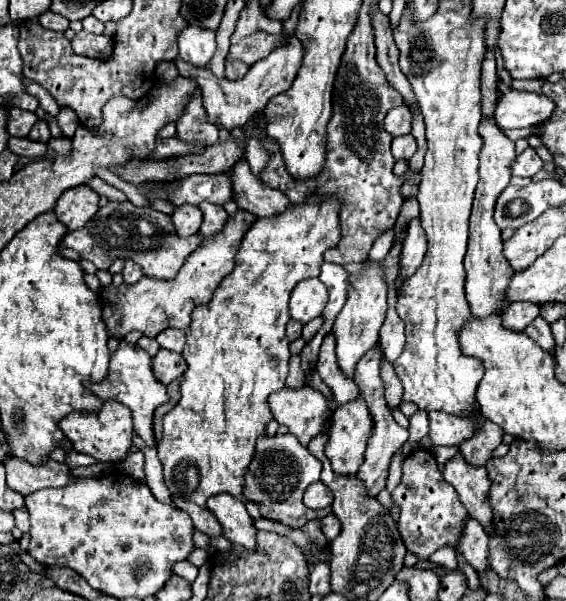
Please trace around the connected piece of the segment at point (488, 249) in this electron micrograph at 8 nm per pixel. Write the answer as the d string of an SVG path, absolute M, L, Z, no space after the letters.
M483 120L479 126L479 134L483 138L481 148L481 164L479 164L479 184L475 192L473 212L469 220L469 248L465 256L465 272L467 272L467 302L475 318L487 318L491 314L501 314L507 306L507 286L513 278L513 268L503 258L503 238L499 226L493 222L493 208L499 194L509 186L511 180L511 166L515 162L515 144L503 136L495 120Z

